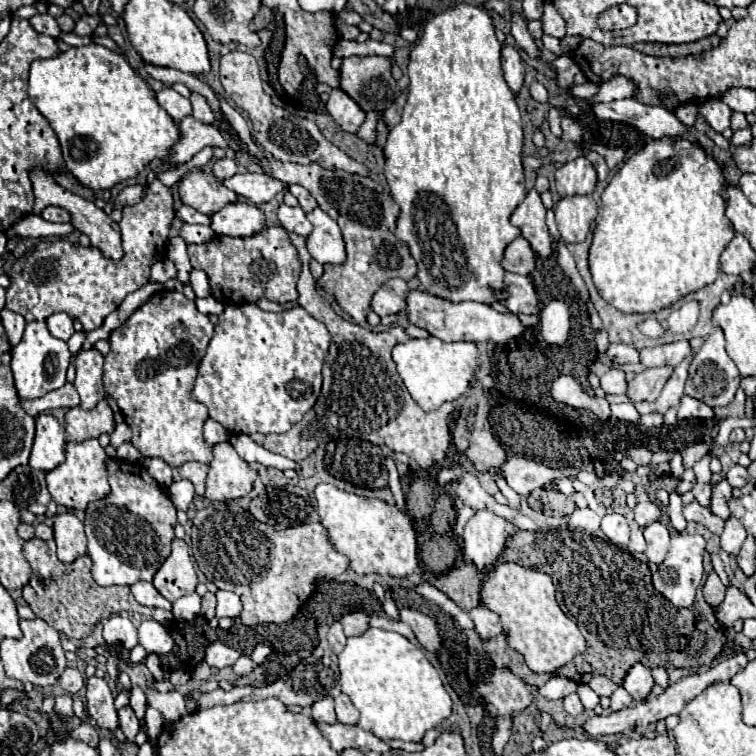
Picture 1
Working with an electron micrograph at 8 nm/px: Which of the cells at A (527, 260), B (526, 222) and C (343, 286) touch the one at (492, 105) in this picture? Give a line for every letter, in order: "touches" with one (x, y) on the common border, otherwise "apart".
A: touches (503, 253)
B: touches (513, 211)
C: touches (395, 230)

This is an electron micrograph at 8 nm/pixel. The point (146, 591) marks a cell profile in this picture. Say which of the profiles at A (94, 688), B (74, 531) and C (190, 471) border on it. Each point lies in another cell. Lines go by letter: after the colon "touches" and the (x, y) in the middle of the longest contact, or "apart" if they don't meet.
A: apart
B: apart
C: apart

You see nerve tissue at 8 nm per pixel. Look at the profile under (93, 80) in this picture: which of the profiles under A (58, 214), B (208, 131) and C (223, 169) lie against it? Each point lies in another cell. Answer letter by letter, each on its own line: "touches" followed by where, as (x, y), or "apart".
A: apart
B: touches (175, 143)
C: apart

